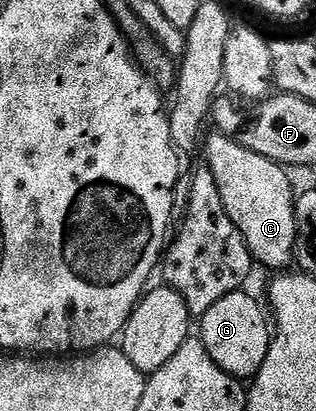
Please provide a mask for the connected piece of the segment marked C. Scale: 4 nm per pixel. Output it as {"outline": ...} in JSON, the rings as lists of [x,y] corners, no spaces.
{"outline":[[[207,135],[204,140],[204,164],[212,178],[216,178],[216,187],[220,189],[220,198],[224,198],[228,218],[232,218],[236,230],[244,234],[244,242],[254,256],[255,265],[263,264],[271,272],[289,269],[294,264],[296,246],[296,188],[290,185],[291,173],[276,161],[240,146],[240,142],[231,136],[213,135]]]}

